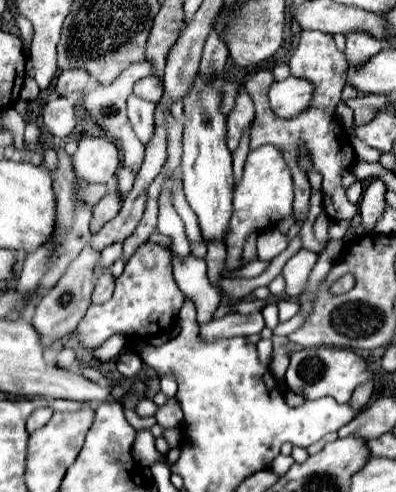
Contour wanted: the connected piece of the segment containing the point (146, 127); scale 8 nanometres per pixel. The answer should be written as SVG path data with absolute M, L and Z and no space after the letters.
M134 94L128 98L128 118L142 144L148 144L148 140L154 134L154 110L156 110L156 104L152 102L140 100Z

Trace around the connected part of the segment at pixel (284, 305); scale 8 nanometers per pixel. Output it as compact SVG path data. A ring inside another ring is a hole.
M280 300L280 302L278 302L278 308L280 308L280 322L290 320L290 318L296 316L298 310L300 310L300 306L298 306L296 300Z

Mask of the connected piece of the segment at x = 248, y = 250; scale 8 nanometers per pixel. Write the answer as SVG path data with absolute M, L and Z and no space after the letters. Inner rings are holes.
M252 233L246 240L243 248L243 260L244 262L250 263L252 260L254 260L257 257L257 249L256 249L256 240L257 240L257 234Z

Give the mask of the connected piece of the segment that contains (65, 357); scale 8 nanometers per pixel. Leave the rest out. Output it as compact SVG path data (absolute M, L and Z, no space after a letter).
M62 348L60 354L58 354L58 358L56 358L56 364L60 364L62 368L70 368L74 364L74 360L76 360L74 350L72 348Z

